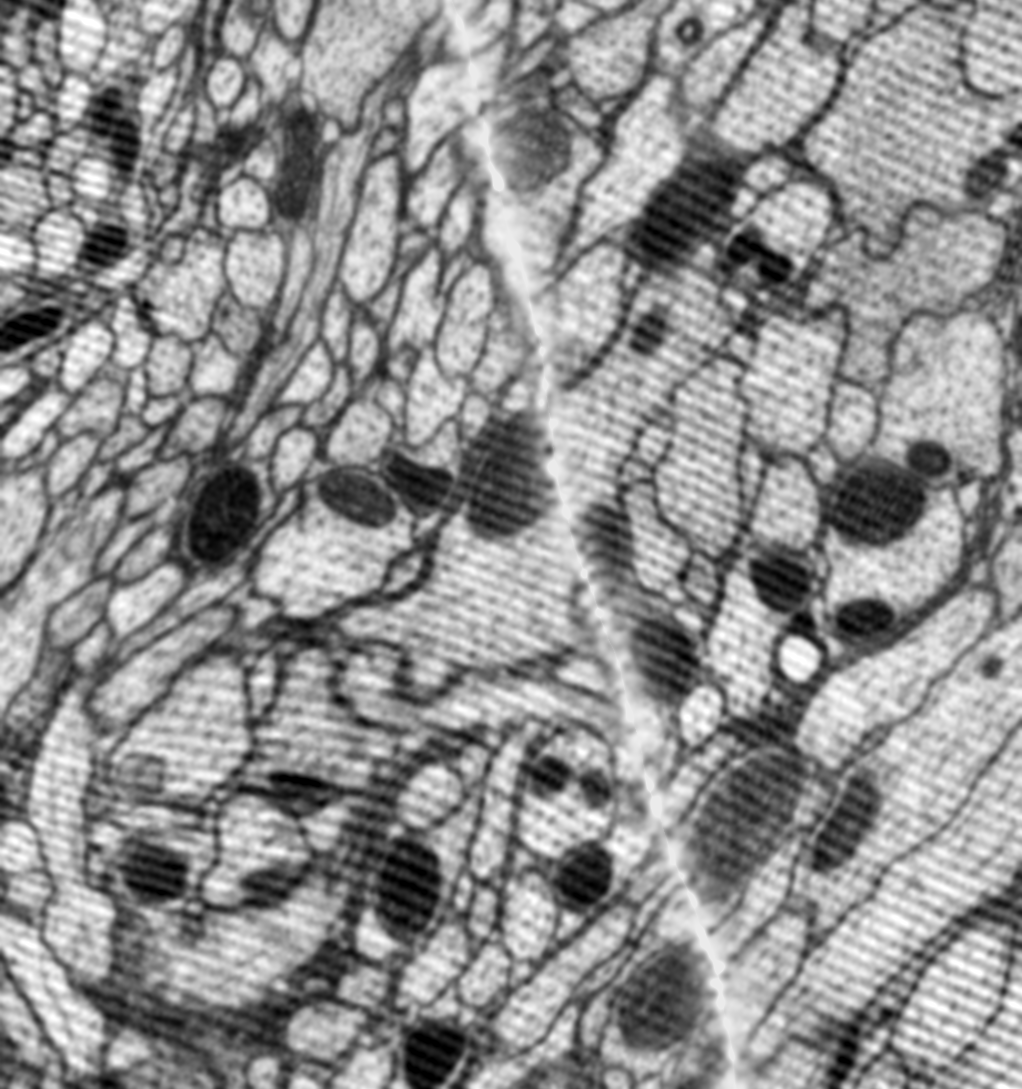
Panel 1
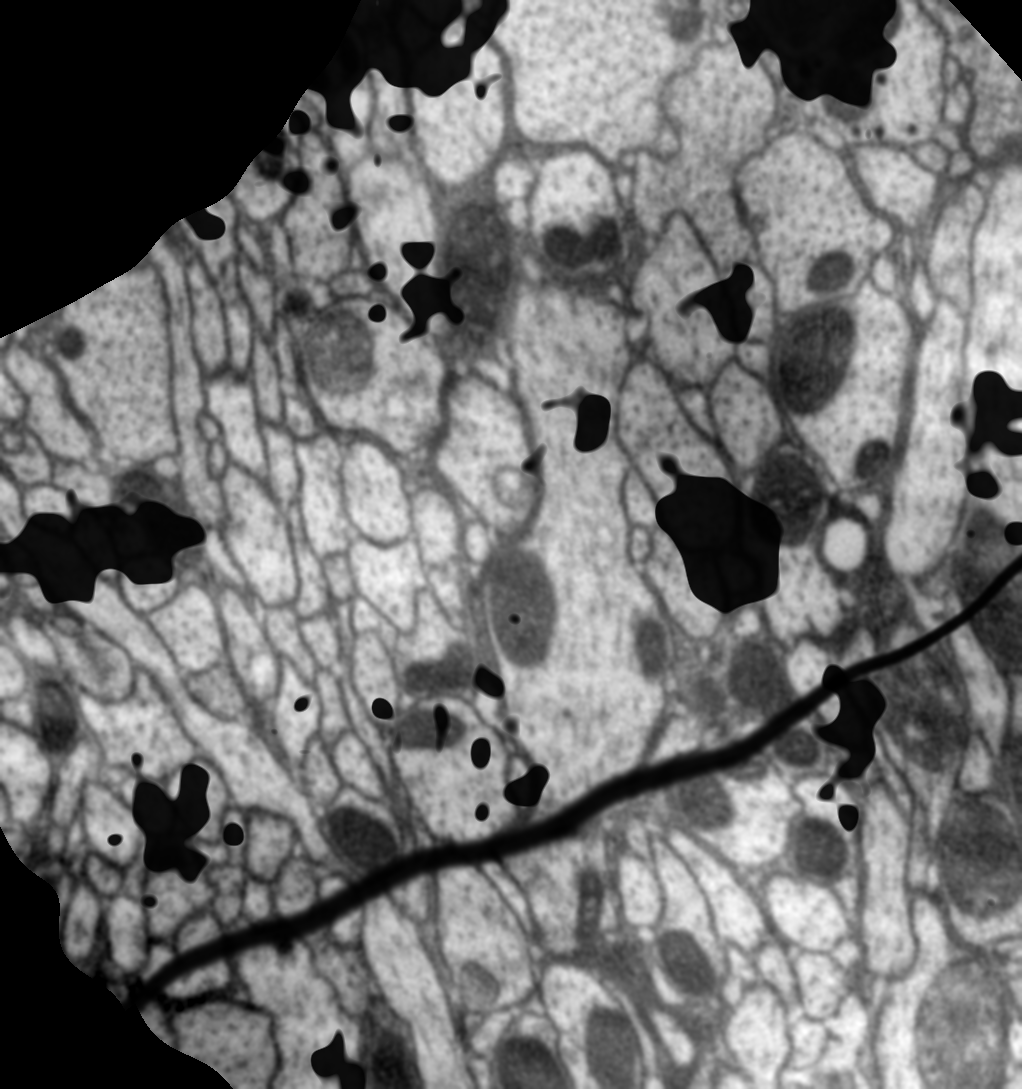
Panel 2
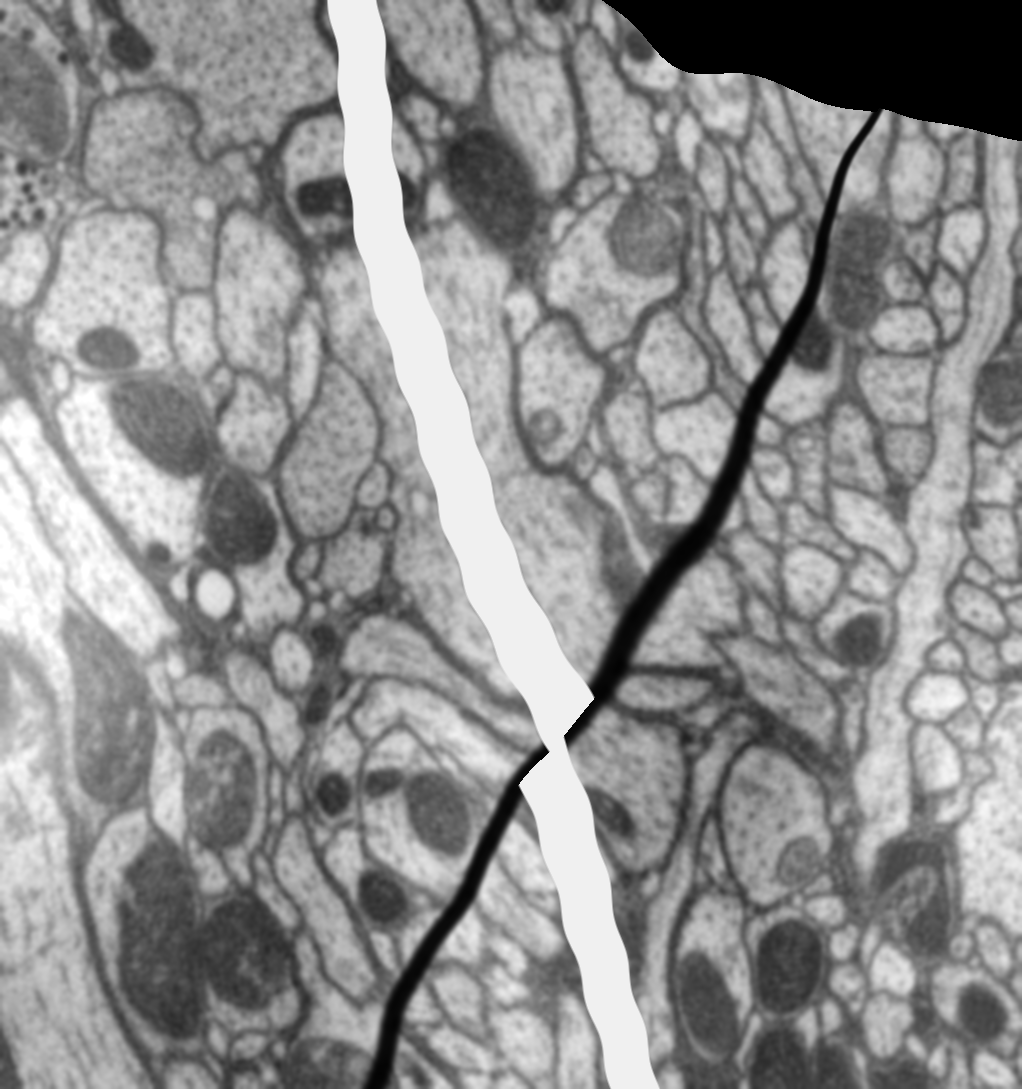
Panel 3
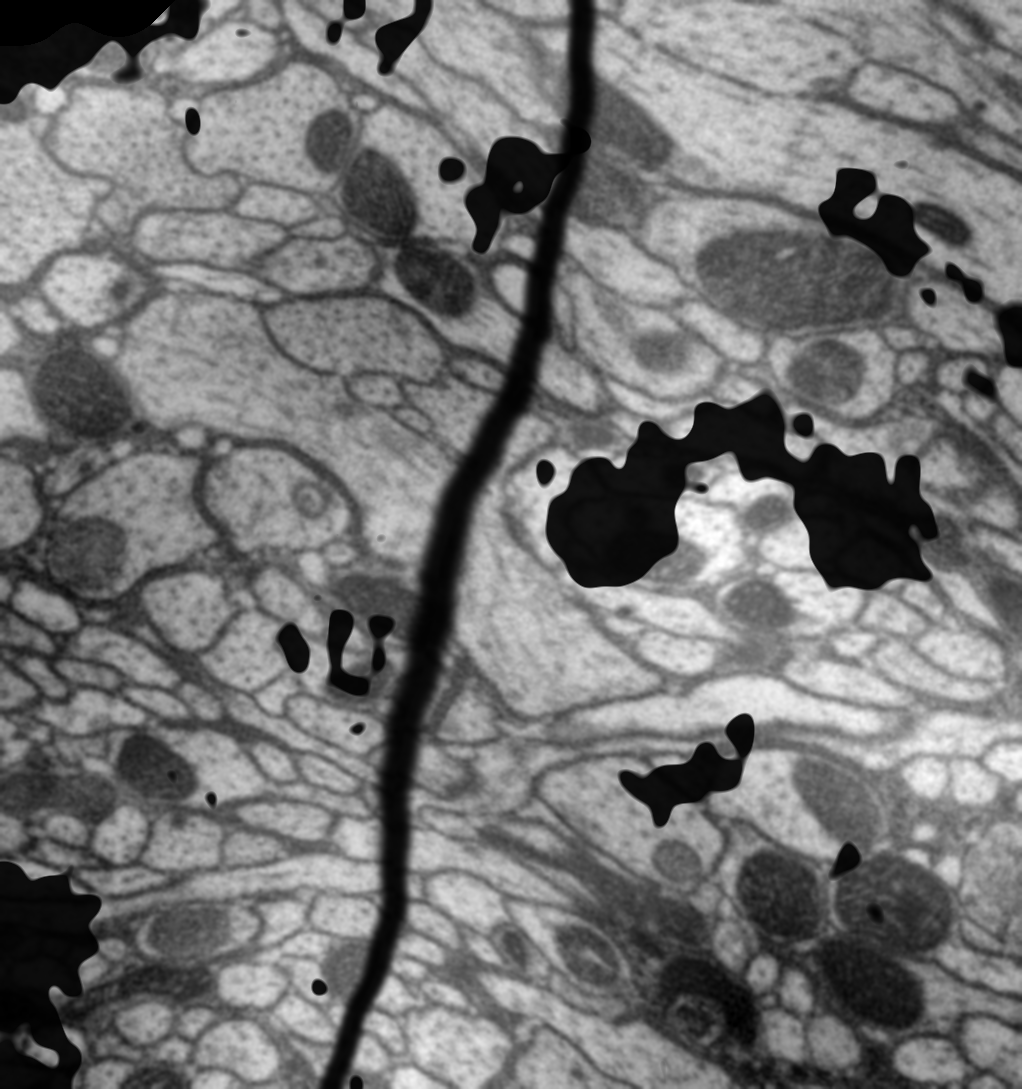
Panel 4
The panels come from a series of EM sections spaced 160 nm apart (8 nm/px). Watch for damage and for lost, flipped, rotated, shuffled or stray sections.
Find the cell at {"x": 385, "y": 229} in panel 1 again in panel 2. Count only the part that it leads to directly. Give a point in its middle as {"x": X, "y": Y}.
{"x": 255, "y": 532}

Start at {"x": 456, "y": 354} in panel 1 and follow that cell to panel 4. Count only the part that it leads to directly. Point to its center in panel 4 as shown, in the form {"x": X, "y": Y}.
{"x": 192, "y": 610}

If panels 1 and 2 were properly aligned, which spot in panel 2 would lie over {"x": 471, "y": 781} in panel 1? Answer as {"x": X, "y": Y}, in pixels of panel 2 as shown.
{"x": 657, "y": 855}

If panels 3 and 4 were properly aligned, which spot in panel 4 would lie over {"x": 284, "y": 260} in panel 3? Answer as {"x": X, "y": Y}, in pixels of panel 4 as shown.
{"x": 193, "y": 262}

